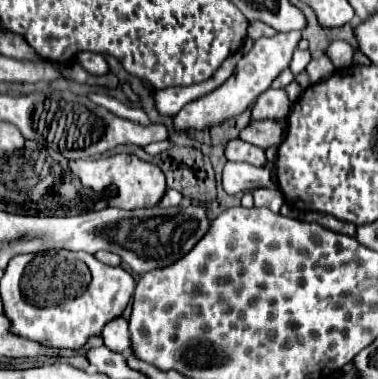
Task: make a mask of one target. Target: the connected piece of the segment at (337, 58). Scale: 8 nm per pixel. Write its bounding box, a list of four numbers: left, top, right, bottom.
[327,40,353,68]

